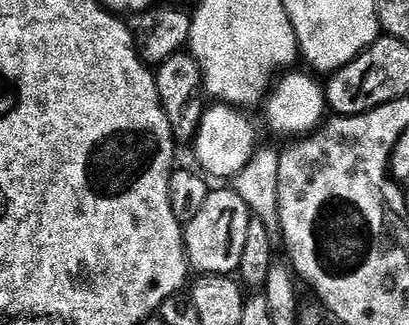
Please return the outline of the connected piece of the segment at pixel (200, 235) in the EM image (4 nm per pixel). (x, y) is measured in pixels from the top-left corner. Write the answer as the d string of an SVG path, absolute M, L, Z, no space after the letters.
M232 187L213 188L204 201L203 208L192 221L185 224L183 230L186 257L191 270L201 276L230 275L237 272L244 253L251 216L249 207Z

